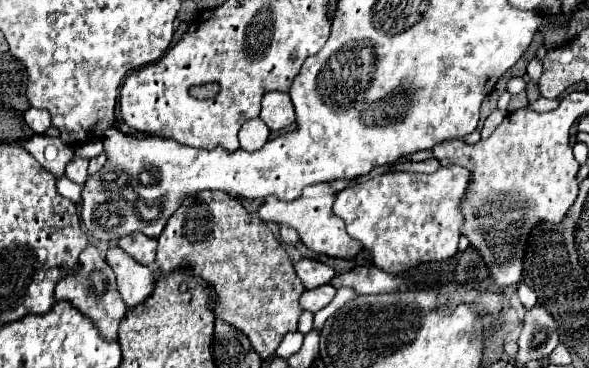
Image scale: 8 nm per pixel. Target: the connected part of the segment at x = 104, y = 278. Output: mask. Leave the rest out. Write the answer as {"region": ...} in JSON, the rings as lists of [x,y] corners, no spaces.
{"region":[[[87,246],[83,250],[83,254],[79,256],[83,268],[77,272],[77,274],[71,274],[71,278],[65,278],[61,280],[57,286],[55,286],[55,300],[65,300],[69,304],[73,304],[75,308],[79,308],[79,312],[87,318],[91,318],[99,330],[99,334],[113,342],[117,340],[117,328],[119,328],[119,322],[125,318],[127,314],[127,306],[123,304],[121,300],[121,294],[117,290],[117,282],[115,282],[115,274],[111,270],[111,266],[107,266],[107,262],[99,256],[97,248],[93,246]]]}

